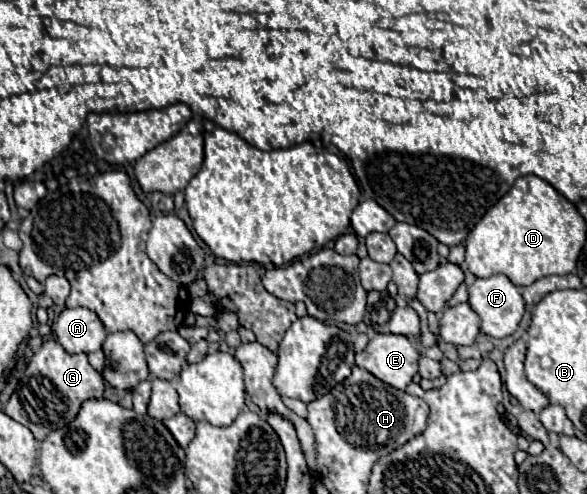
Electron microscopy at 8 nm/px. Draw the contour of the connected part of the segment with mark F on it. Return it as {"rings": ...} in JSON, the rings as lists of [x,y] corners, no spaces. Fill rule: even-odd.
{"rings":[[[495,274],[495,276],[483,278],[483,280],[477,278],[475,284],[471,284],[467,288],[467,294],[469,294],[469,306],[481,318],[481,332],[485,332],[487,336],[493,336],[493,338],[505,338],[517,330],[517,326],[523,318],[523,312],[525,312],[525,300],[519,294],[517,286],[505,274]]]}

